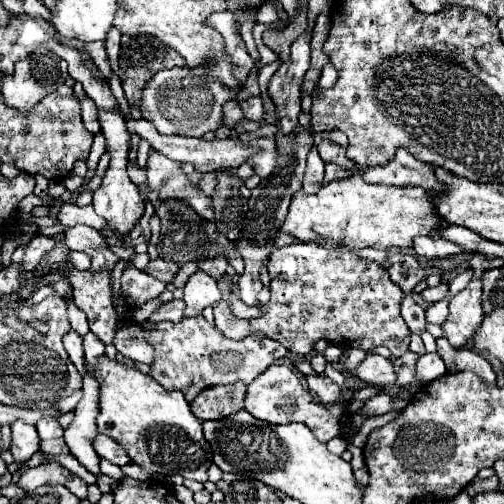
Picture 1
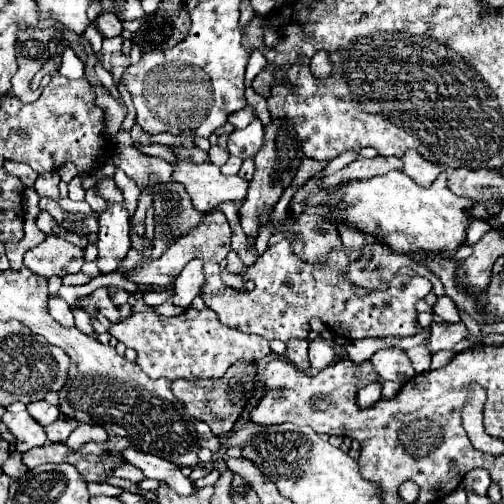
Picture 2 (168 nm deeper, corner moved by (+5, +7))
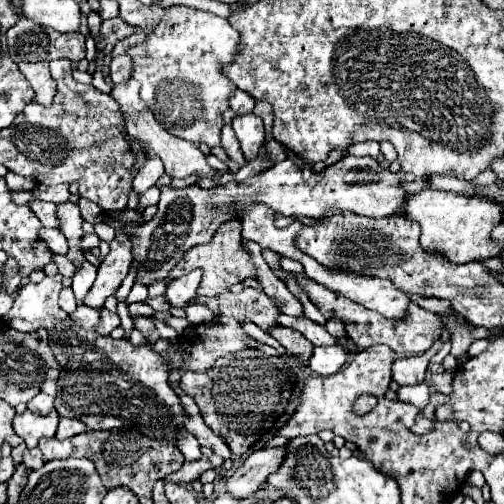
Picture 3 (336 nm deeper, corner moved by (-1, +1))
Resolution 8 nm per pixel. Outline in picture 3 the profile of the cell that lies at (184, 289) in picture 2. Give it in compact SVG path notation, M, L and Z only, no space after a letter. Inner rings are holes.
M196 269L192 271L190 275L184 275L184 277L178 277L174 279L172 283L168 283L168 289L166 289L166 299L172 307L180 307L180 309L186 309L194 299L196 299L196 289L200 285L200 279L202 279L202 271Z

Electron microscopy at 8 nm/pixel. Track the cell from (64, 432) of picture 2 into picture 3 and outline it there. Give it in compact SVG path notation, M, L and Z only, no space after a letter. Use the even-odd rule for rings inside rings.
M60 419L60 425L58 425L58 439L70 439L78 433L82 433L86 429L86 425L82 421L76 421L76 419Z

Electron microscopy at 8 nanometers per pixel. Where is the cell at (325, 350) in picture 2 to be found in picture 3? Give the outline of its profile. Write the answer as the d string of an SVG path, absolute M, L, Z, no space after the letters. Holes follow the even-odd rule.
M340 345L332 347L314 347L308 367L318 375L334 375L346 363L346 351Z

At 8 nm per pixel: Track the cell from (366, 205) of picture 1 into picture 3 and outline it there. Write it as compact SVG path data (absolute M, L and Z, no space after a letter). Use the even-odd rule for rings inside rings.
M426 187L414 195L408 195L402 207L402 217L418 221L422 235L420 245L430 255L440 255L450 263L478 261L486 257L500 255L502 247L490 239L494 225L502 221L502 207L484 199L466 199L464 195L452 191L438 191Z

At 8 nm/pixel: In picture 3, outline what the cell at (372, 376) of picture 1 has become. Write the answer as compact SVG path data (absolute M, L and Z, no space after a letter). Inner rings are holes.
M436 339L434 345L420 353L420 355L412 355L412 357L398 357L392 363L392 379L398 385L416 385L424 381L426 375L426 367L430 363L430 357L436 355L436 351L442 347L442 341Z

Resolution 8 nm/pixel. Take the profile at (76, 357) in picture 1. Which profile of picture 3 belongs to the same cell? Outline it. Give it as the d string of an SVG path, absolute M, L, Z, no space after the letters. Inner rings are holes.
M62 289L60 291L60 307L70 315L70 313L74 313L74 309L76 309L76 301L74 301L74 293L72 293L72 289Z

